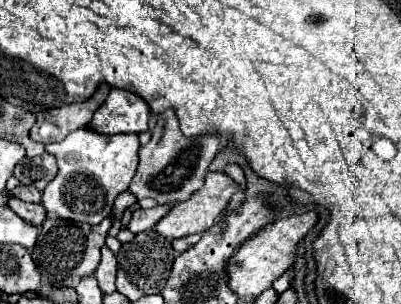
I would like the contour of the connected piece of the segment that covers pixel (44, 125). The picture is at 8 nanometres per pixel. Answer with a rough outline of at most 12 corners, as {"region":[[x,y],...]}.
{"region":[[102,85],[86,103],[40,113],[30,129],[34,141],[64,139],[86,127],[106,101]]}

